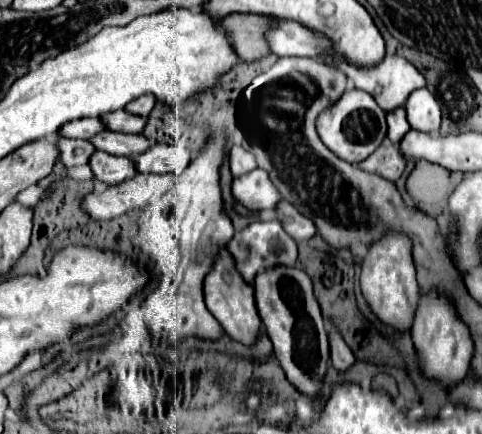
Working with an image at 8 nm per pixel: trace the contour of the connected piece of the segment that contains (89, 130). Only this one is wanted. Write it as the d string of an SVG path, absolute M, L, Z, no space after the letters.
M85 117L79 121L69 121L59 129L61 137L73 137L73 139L91 139L95 133L103 131L103 119L101 117Z

